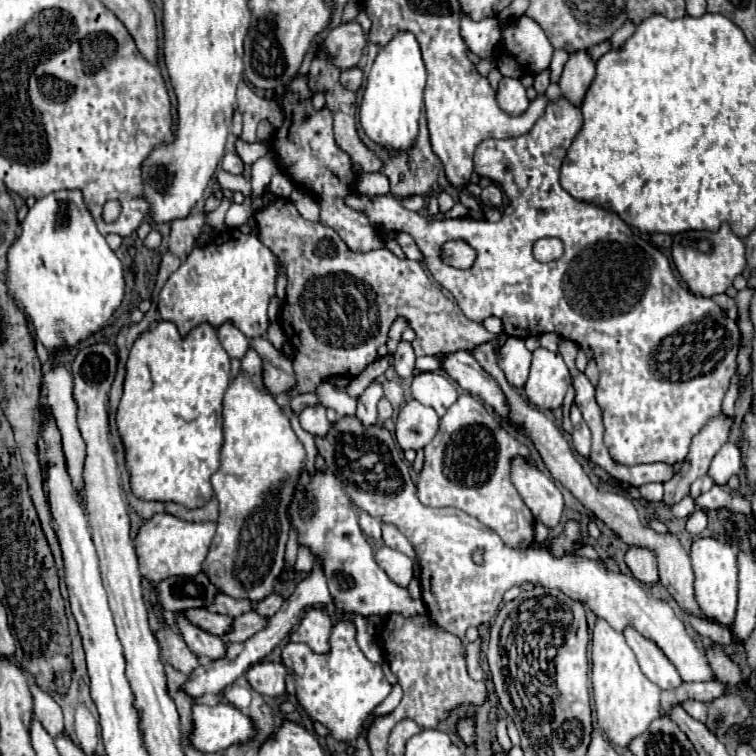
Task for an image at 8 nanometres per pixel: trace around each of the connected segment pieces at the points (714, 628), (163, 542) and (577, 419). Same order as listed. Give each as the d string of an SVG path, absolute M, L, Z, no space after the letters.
M690 617L690 623L692 627L704 637L704 639L710 639L714 643L720 643L724 647L728 645L736 645L736 641L732 639L732 633L728 629L722 629L720 625L712 623L712 621L704 621L704 619L696 619L696 617Z
M158 513L150 521L146 521L136 537L136 553L140 561L140 573L152 583L164 581L174 575L198 575L202 571L202 563L208 555L210 541L216 533L214 521L190 523L178 519L170 513Z
M572 405L572 409L570 409L570 419L572 419L572 425L574 425L574 431L572 431L574 449L580 455L588 455L590 453L590 429L588 429L586 421L582 419L582 413L576 405Z

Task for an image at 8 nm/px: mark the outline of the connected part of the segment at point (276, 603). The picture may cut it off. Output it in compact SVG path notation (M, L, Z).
M274 591L274 593L270 593L266 599L262 599L262 601L258 601L258 613L260 615L264 615L264 617L272 617L280 607L282 607L282 603L284 603L284 597L278 593L278 591Z

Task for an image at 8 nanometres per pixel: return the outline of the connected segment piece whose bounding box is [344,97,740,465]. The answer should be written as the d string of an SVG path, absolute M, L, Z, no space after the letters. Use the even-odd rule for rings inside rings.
M560 97L556 101L548 101L546 105L546 111L544 115L534 123L534 127L520 135L520 137L512 137L512 139L486 139L478 145L476 153L474 153L474 171L480 175L480 177L490 177L494 183L498 183L502 187L502 191L506 193L506 197L510 199L510 207L504 209L502 213L502 219L498 223L490 223L488 219L472 219L472 217L462 217L462 219L430 219L430 217L424 217L420 213L412 213L408 211L406 207L402 207L400 201L396 201L392 195L364 195L364 193L356 193L356 191L350 191L346 197L344 197L344 203L354 209L354 211L360 211L364 213L370 223L382 231L404 231L408 235L414 237L420 253L424 255L424 263L428 267L428 271L432 273L432 277L444 287L448 289L456 303L460 305L460 309L464 311L464 315L472 321L478 321L482 323L488 315L494 315L498 319L502 319L502 325L504 325L504 333L508 337L520 337L520 339L526 339L526 337L538 337L542 333L556 333L556 335L562 335L562 337L568 337L572 339L574 343L580 343L582 349L590 347L592 355L594 355L594 361L600 369L600 389L596 389L596 403L598 407L602 409L602 419L604 419L604 427L606 427L606 433L604 433L604 445L608 447L610 451L610 457L616 461L616 463L622 463L622 465L638 465L638 463L668 463L668 465L674 465L676 461L682 461L686 459L688 455L688 447L690 447L690 439L700 431L700 427L714 415L718 415L722 411L722 399L728 391L728 383L730 383L730 377L738 371L738 349L740 349L740 329L738 329L738 323L732 321L712 299L706 299L706 297L698 297L694 293L690 293L686 287L680 285L680 281L674 277L672 269L670 269L670 263L668 259L656 249L652 247L650 243L646 241L640 241L632 229L616 215L616 213L610 213L610 211L604 211L596 205L588 205L584 201L578 201L574 197L570 197L562 187L560 187L560 181L558 181L558 173L560 173L560 165L562 165L562 157L566 155L566 149L570 145L570 141L574 139L574 135L580 131L582 127L582 113L576 105L572 105L566 97ZM542 237L558 237L562 243L564 243L564 253L560 259L556 261L550 261L550 263L540 263L534 259L532 255L532 245L542 239ZM450 239L462 239L464 243L468 243L474 251L476 251L476 261L470 269L454 269L450 267L448 263L444 263L442 259L442 245L448 243Z

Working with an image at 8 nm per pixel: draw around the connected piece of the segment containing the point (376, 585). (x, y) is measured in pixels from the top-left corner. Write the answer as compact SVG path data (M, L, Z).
M302 473L288 513L290 513L290 523L298 529L298 541L306 543L314 555L322 557L322 565L326 569L326 579L328 579L328 589L330 589L330 595L334 599L334 605L338 607L338 611L352 611L352 613L360 613L364 617L398 613L406 619L408 617L432 619L430 611L426 609L422 599L414 599L406 587L400 587L394 581L390 581L390 577L376 565L376 561L372 557L372 549L358 527L358 509L352 507L342 483L332 473L316 473L314 477L308 477L308 473Z

